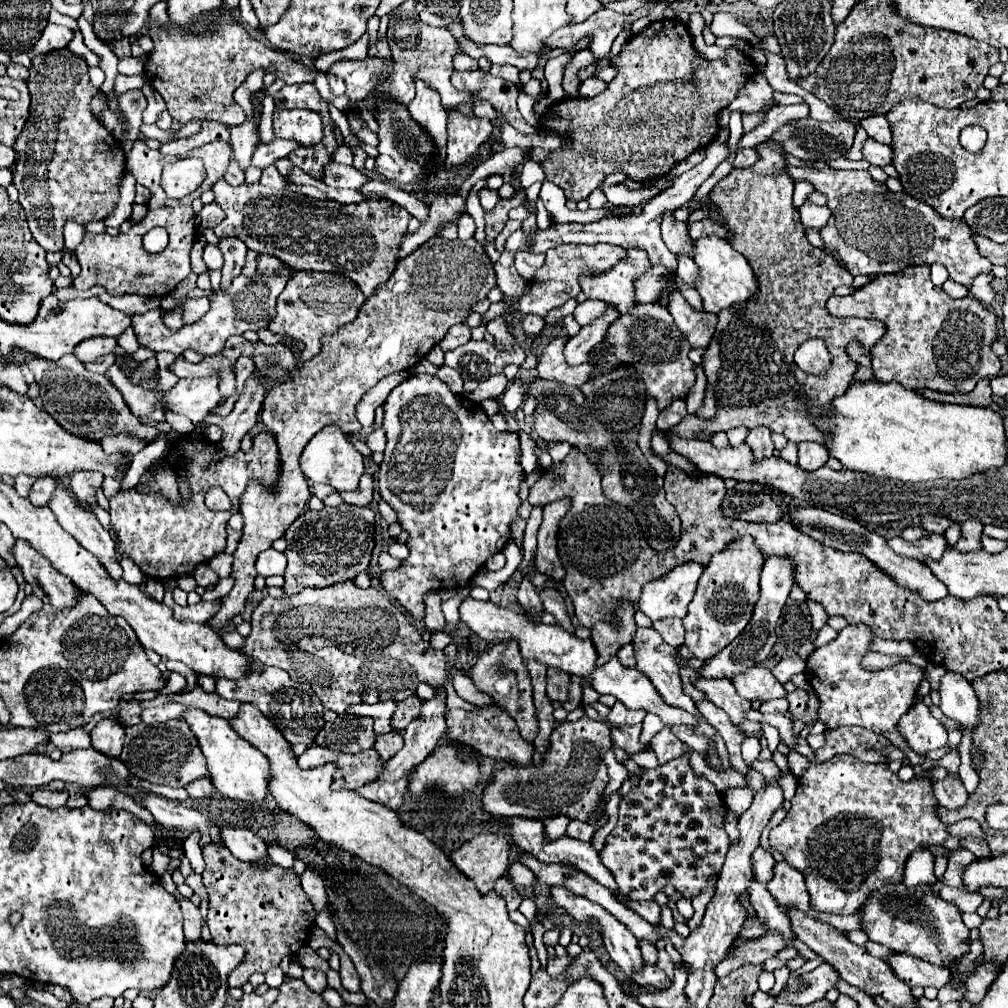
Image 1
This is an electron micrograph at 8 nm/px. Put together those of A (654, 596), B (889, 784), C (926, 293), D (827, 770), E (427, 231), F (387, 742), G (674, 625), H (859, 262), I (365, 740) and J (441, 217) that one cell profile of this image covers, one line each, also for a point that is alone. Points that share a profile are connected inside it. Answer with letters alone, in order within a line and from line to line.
A
B D
C
E J
F
G
H
I

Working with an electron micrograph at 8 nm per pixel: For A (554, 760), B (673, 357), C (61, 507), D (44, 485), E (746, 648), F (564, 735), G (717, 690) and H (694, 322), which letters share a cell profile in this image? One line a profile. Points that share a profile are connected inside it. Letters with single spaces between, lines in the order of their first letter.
A F
B
C
D
E
G
H

